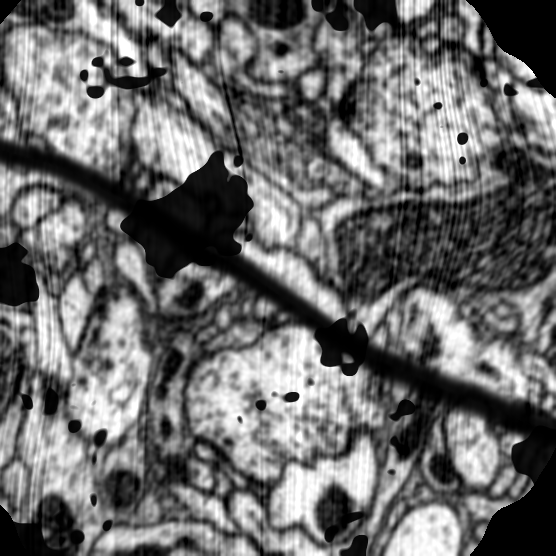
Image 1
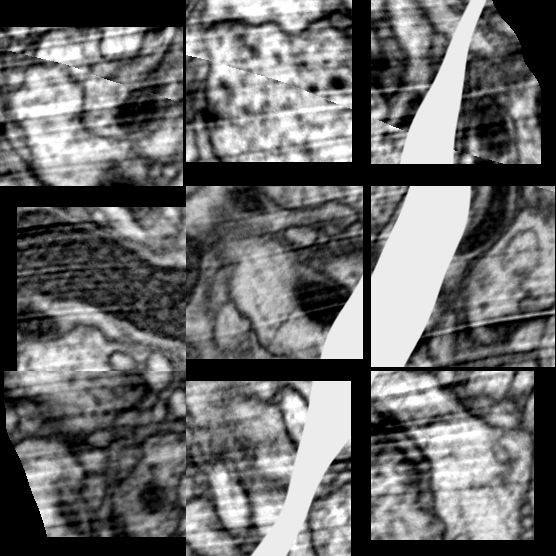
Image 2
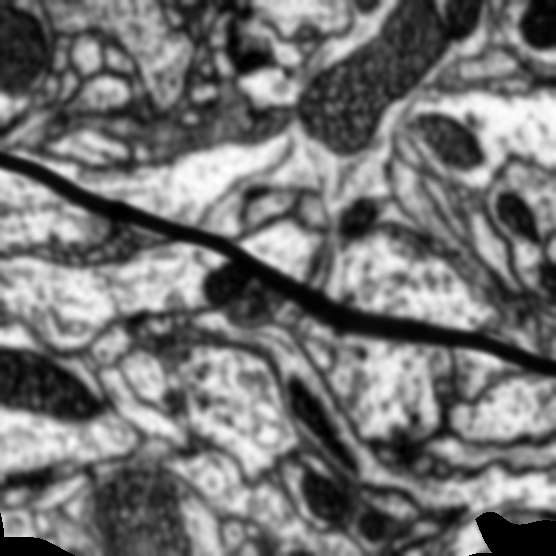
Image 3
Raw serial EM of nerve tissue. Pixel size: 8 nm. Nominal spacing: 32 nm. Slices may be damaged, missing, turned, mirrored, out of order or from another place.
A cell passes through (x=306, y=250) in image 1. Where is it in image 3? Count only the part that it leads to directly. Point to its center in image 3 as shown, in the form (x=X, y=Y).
(x=311, y=208)

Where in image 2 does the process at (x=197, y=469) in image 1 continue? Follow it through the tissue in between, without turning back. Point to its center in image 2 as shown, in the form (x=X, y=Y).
(x=395, y=57)

